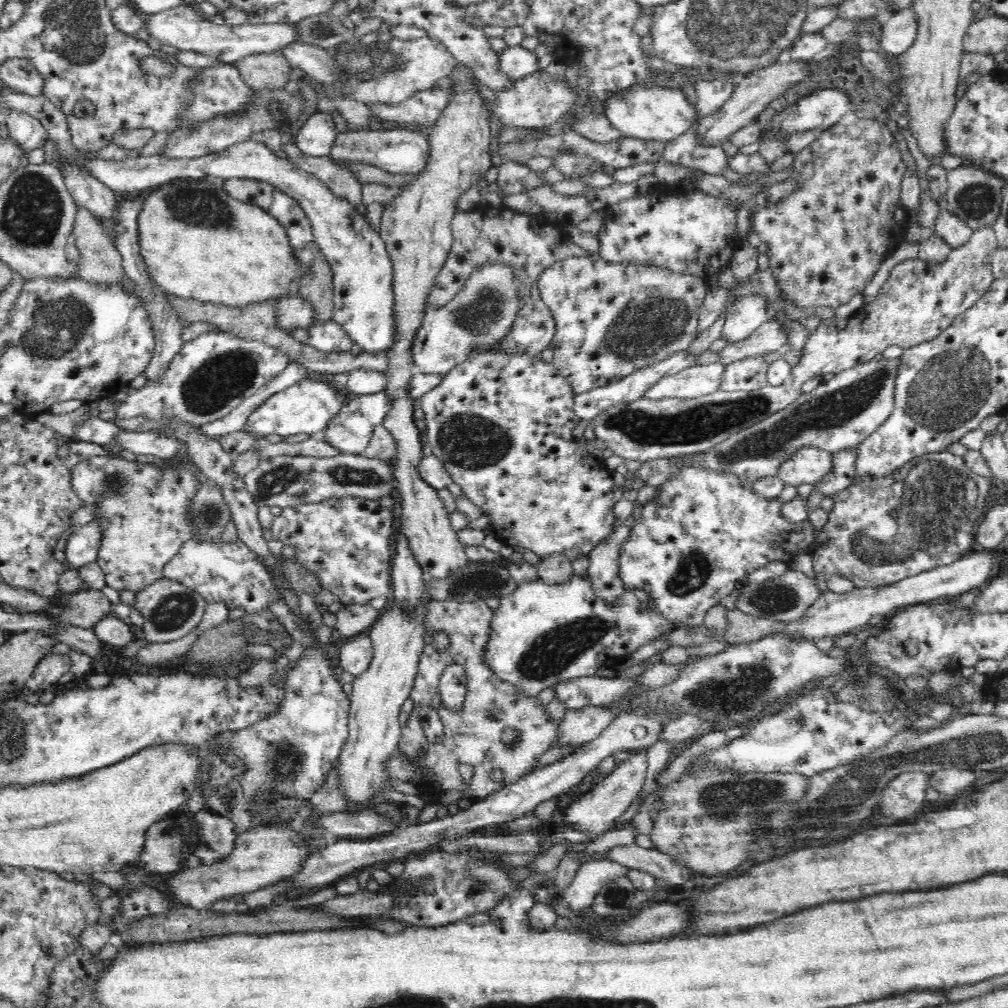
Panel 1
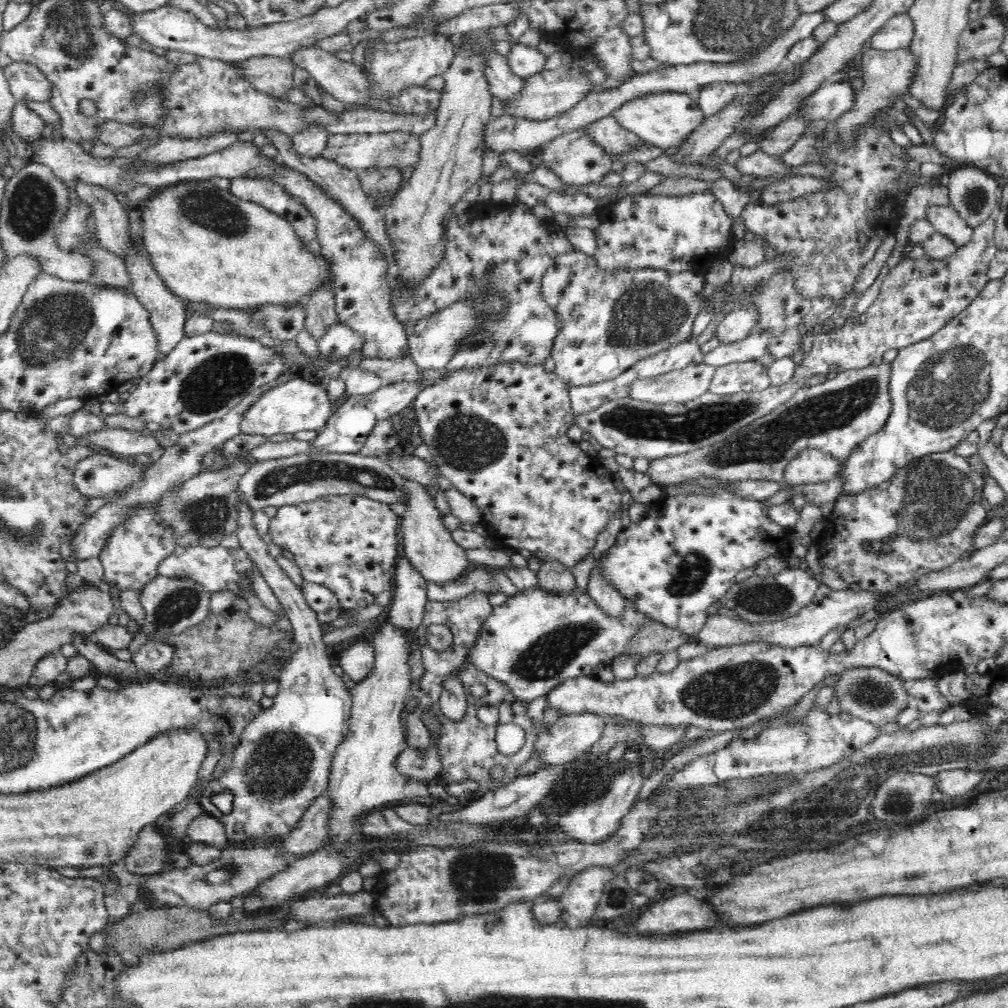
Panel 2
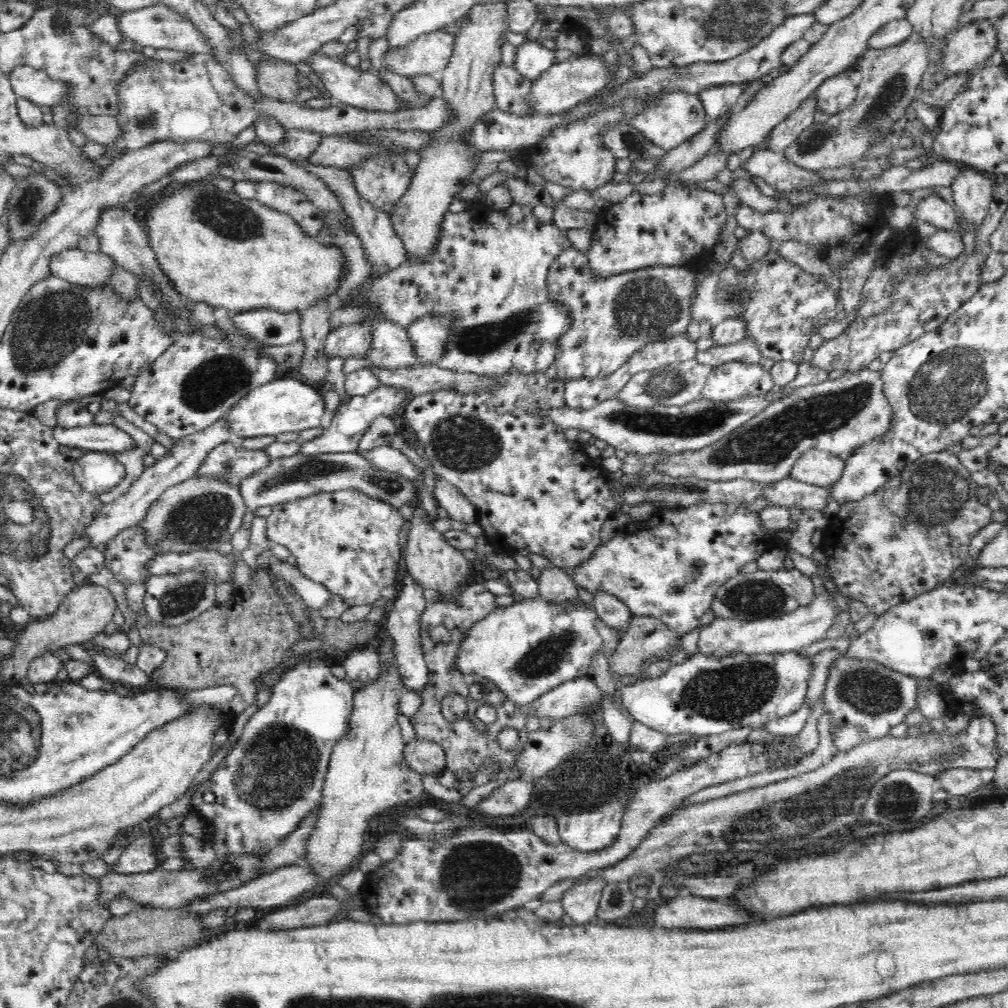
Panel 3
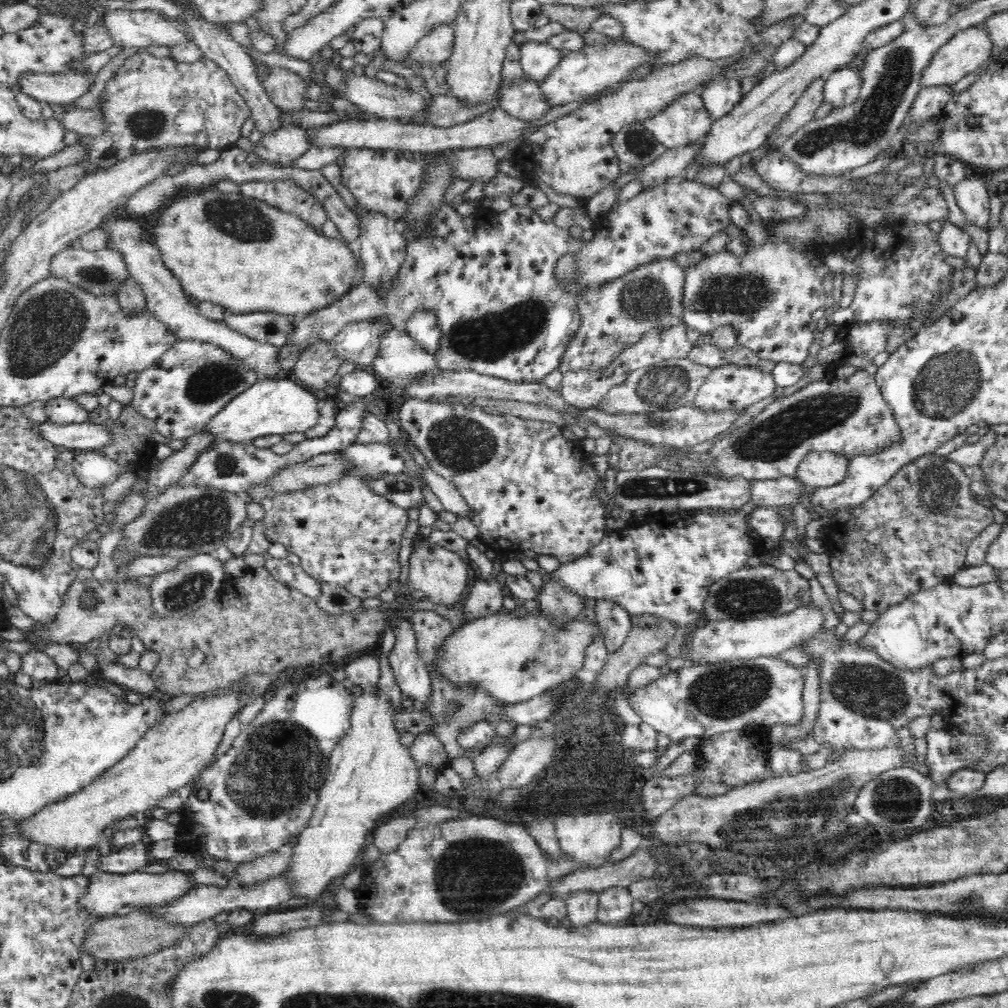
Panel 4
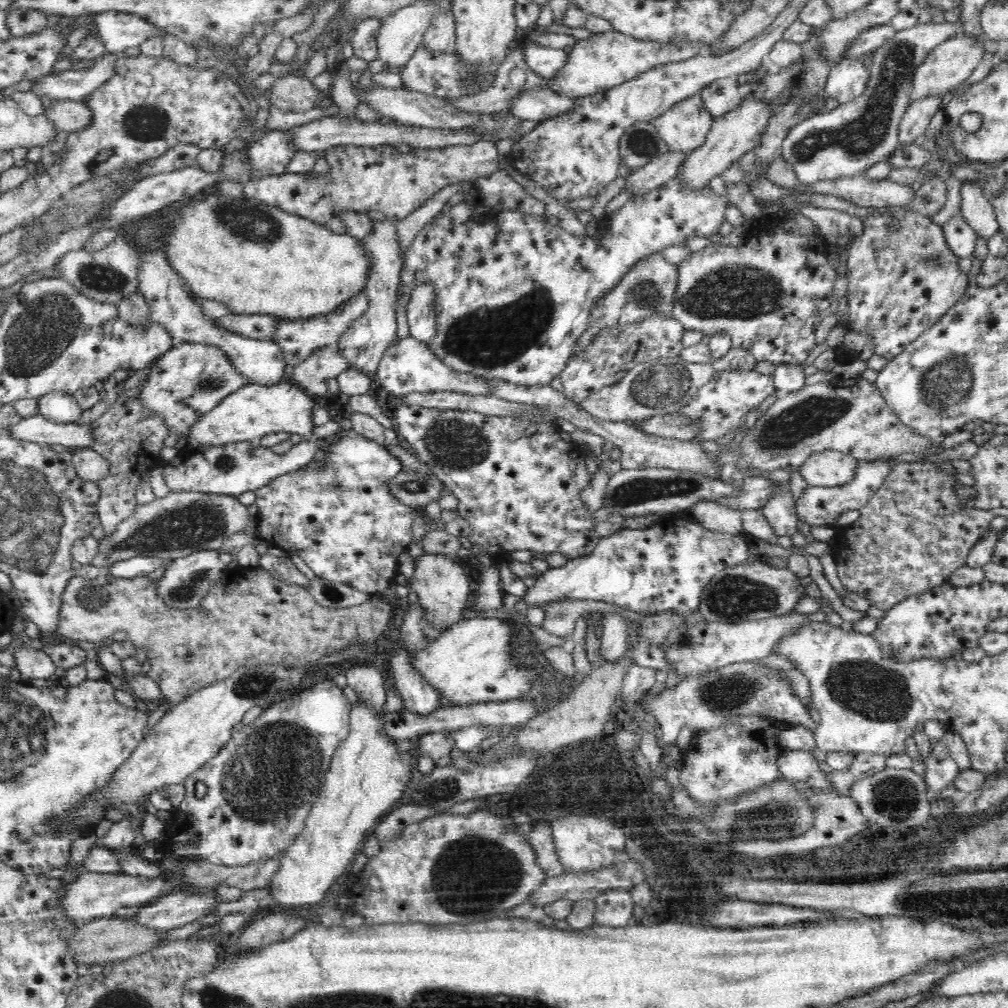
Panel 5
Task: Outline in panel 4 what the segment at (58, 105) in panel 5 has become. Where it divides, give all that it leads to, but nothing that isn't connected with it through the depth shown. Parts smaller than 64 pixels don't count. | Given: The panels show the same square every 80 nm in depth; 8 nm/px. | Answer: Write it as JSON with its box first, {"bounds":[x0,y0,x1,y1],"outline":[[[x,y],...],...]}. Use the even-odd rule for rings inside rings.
{"bounds":[60,104,105,135],"outline":[[[76,104],[65,105],[60,116],[64,131],[76,132],[79,135],[99,135],[105,129],[101,114],[95,108],[78,108]]]}

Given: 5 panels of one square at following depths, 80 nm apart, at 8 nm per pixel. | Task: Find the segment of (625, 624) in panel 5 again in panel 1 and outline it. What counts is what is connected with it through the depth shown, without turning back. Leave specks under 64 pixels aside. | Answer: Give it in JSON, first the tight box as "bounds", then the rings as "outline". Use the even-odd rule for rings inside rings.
{"bounds":[588,524,631,606],"outline":[[[628,524],[616,527],[590,552],[588,579],[593,593],[605,602],[616,606],[620,596],[626,592],[625,586],[617,576],[617,552],[621,542],[629,535],[631,527]]]}

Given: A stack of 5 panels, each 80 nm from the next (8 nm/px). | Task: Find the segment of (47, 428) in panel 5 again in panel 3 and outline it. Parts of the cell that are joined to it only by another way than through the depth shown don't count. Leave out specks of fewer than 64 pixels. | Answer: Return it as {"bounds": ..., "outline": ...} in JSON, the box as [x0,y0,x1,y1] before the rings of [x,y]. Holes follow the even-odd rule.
{"bounds":[51,423,136,452],"outline":[[[94,423],[90,426],[70,429],[56,426],[52,429],[51,437],[62,446],[78,448],[84,452],[110,452],[111,450],[126,452],[130,447],[136,448],[136,441],[113,424]]]}

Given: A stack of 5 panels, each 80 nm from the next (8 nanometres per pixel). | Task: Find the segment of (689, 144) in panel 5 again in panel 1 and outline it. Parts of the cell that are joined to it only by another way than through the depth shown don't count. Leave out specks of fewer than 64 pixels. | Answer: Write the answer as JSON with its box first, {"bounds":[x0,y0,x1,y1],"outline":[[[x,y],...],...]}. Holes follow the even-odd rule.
{"bounds":[604,86,702,146],"outline":[[[634,86],[630,90],[626,89],[624,96],[612,94],[604,115],[612,121],[614,127],[624,132],[624,136],[657,141],[664,146],[681,138],[702,116],[695,103],[688,101],[688,97],[680,89],[659,86]]]}

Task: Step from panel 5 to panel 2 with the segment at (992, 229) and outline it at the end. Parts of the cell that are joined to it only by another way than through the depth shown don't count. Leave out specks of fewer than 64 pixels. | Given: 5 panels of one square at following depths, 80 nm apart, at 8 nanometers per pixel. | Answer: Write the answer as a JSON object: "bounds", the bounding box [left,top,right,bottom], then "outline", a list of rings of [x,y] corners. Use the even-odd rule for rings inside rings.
{"bounds":[949,167,1003,228],"outline":[[[965,167],[949,173],[949,202],[960,213],[963,221],[976,228],[995,210],[997,188],[1003,182],[977,167]]]}

